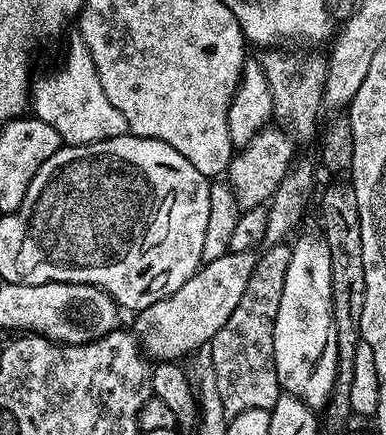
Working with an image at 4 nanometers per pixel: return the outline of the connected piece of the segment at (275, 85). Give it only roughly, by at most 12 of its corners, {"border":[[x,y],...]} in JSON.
{"border":[[267,49],[271,114],[292,140],[316,138],[327,60]]}

